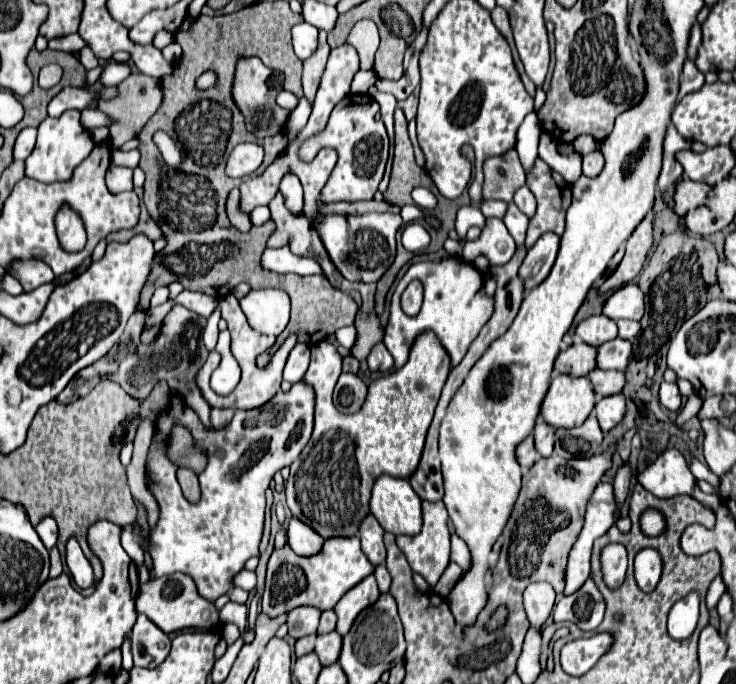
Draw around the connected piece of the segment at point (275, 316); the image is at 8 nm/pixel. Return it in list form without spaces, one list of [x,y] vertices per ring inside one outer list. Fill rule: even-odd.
[[[251,290],[243,300],[239,300],[241,310],[247,314],[249,326],[261,334],[279,336],[289,322],[289,296],[283,290]]]

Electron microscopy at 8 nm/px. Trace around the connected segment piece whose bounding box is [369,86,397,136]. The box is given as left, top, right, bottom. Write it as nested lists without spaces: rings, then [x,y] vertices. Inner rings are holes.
[[[373,86],[369,92],[373,92],[373,98],[379,102],[381,106],[381,116],[383,116],[383,124],[389,132],[389,136],[393,134],[393,110],[397,106],[397,100],[393,94],[385,94],[385,92],[377,92],[377,88]]]

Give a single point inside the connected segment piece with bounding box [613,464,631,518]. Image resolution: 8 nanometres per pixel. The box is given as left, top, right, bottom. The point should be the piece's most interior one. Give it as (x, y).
(621, 485)

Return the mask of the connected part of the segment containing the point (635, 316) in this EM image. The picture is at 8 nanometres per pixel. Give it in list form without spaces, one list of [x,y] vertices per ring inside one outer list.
[[[635,282],[625,284],[617,292],[613,292],[605,304],[603,304],[603,314],[611,320],[627,318],[627,320],[641,320],[643,316],[643,306],[645,306],[645,296],[639,290]]]

